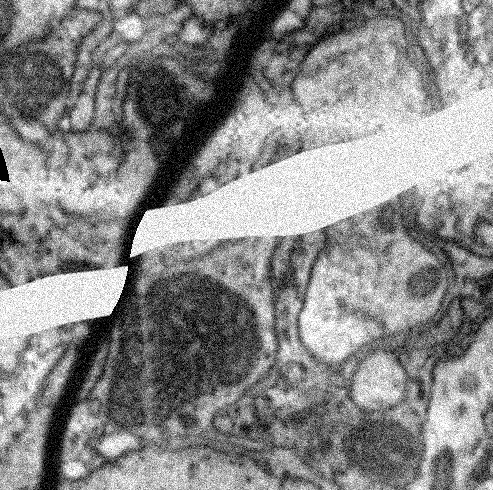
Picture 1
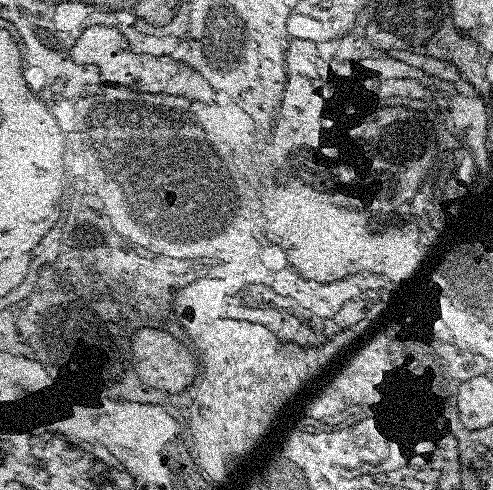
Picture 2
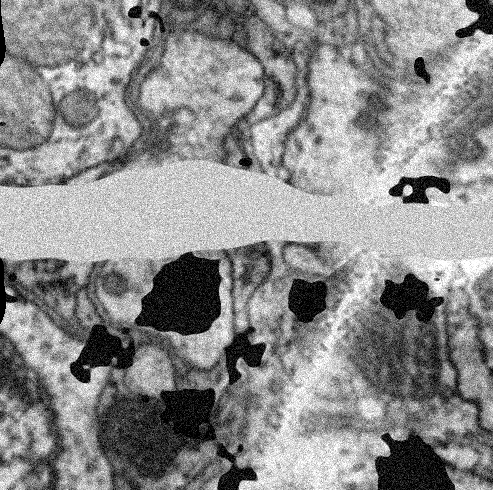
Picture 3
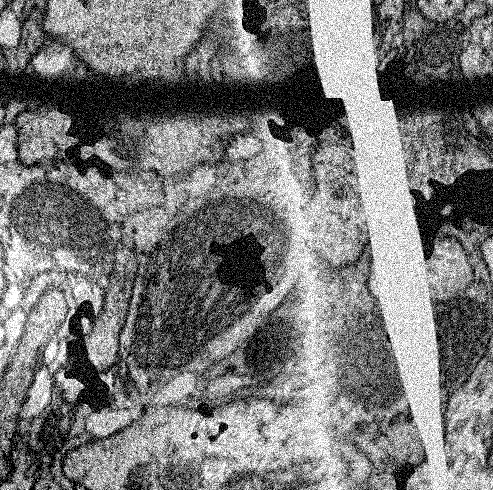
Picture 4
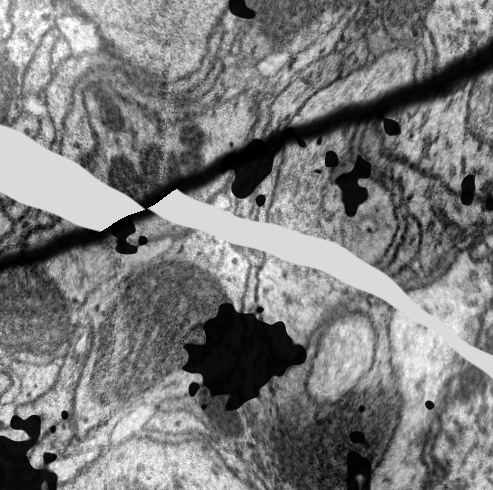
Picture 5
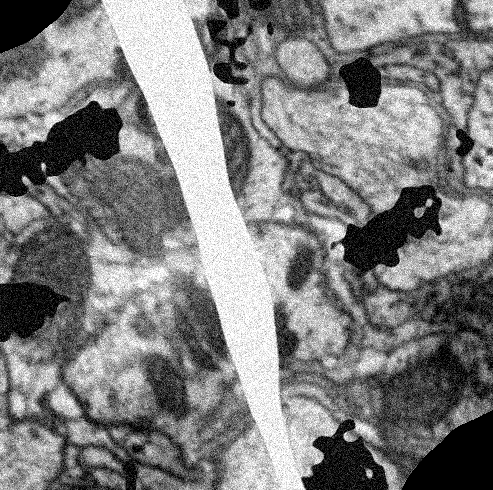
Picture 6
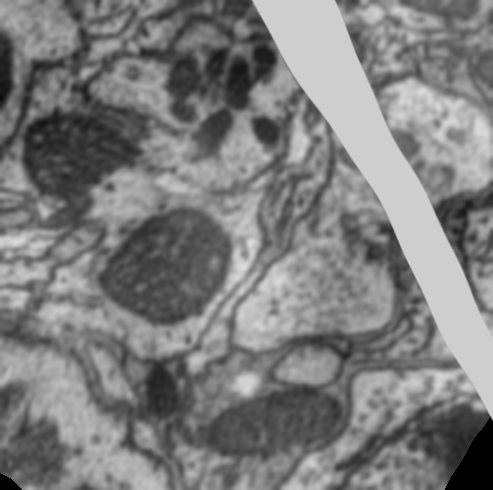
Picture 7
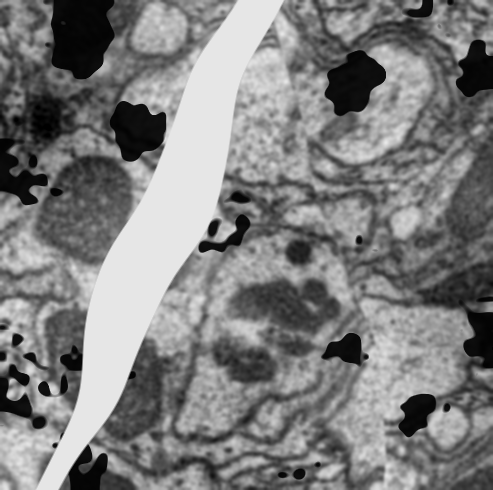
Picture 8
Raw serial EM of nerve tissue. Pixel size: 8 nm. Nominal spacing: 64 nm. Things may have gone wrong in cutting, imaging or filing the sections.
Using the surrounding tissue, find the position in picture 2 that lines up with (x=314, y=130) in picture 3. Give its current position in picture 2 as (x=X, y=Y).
(x=347, y=264)

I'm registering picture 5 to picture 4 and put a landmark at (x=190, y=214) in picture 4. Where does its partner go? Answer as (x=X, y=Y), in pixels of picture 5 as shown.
(x=143, y=270)

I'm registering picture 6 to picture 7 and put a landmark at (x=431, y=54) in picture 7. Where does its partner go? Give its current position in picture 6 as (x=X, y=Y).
(x=434, y=304)

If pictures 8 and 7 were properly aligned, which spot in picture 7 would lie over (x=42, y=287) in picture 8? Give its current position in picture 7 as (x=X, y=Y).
(x=73, y=249)

